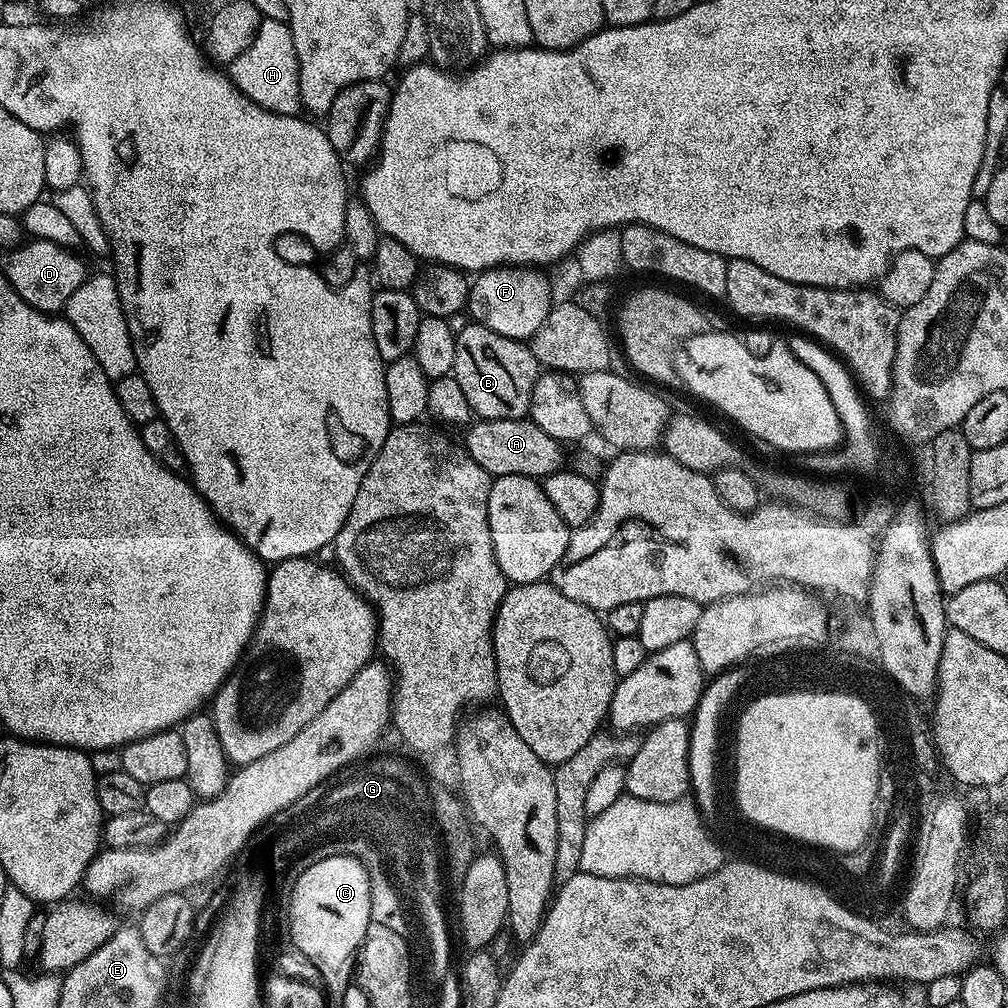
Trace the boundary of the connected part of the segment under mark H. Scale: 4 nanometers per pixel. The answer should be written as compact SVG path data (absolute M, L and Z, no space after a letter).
M261 19L254 42L234 58L230 75L232 85L258 106L283 116L295 116L301 111L300 63L294 50L292 32L285 21Z

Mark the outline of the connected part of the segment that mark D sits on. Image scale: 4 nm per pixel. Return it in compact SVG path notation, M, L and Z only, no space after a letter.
M29 239L3 257L2 275L31 308L49 314L60 314L65 311L70 296L90 276L83 258L75 254L73 249L64 248L61 244Z

